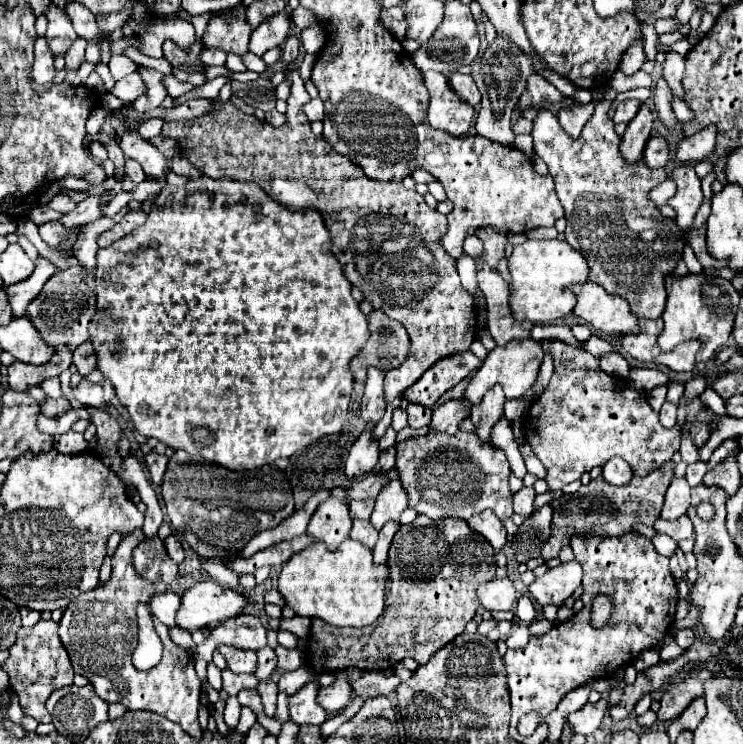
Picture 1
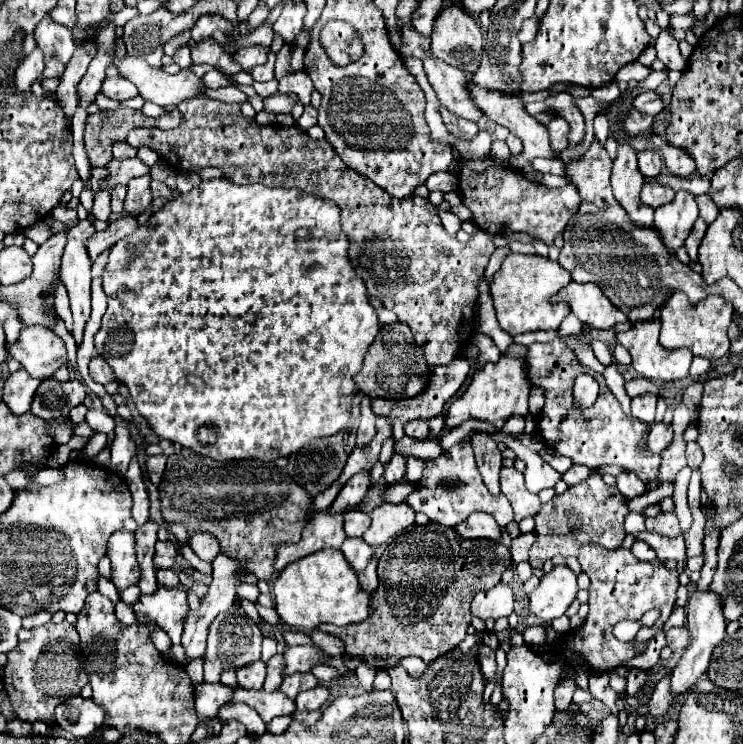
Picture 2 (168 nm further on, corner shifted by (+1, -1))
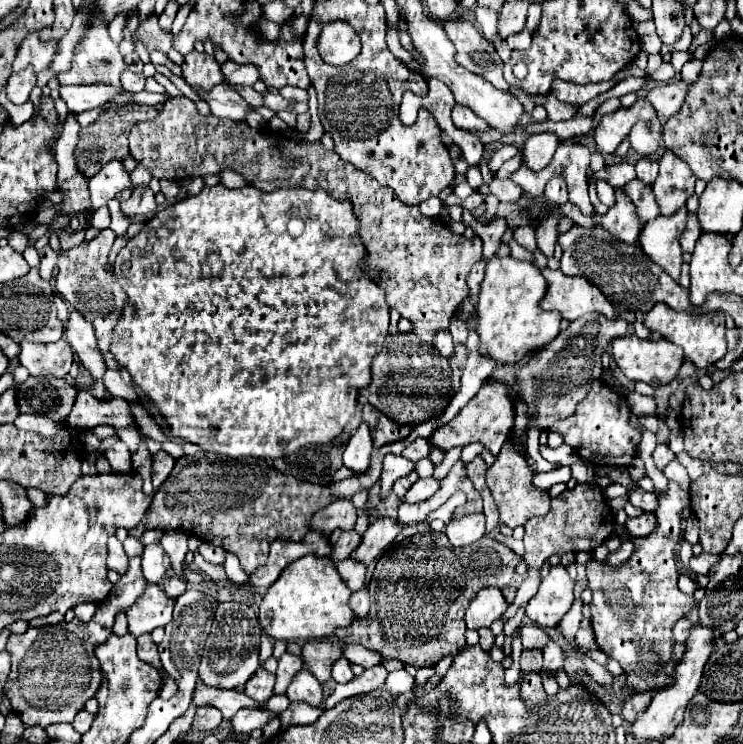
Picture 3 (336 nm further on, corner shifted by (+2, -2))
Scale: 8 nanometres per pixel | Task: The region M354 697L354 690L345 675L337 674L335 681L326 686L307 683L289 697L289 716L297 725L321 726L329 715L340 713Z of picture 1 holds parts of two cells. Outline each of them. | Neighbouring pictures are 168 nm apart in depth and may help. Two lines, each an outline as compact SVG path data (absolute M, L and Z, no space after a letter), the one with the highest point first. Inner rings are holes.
M337 674L335 681L326 686L320 686L318 694L321 707L329 715L340 713L354 697L354 690L346 680L345 675Z
M307 683L305 687L289 697L289 716L297 725L309 723L309 725L321 726L329 714L321 707L318 694L320 685Z

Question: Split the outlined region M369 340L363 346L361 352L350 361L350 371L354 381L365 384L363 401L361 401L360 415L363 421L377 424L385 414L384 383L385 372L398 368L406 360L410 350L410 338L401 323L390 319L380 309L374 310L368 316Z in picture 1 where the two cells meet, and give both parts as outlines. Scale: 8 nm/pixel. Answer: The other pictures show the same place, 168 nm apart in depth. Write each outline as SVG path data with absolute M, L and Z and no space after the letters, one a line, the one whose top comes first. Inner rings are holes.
M380 309L368 316L368 328L369 340L350 361L354 381L364 384L370 367L380 368L383 372L394 370L406 360L410 350L410 338L405 327Z
M370 367L366 377L363 401L360 403L360 415L368 425L377 424L385 414L384 383L385 372L380 368Z

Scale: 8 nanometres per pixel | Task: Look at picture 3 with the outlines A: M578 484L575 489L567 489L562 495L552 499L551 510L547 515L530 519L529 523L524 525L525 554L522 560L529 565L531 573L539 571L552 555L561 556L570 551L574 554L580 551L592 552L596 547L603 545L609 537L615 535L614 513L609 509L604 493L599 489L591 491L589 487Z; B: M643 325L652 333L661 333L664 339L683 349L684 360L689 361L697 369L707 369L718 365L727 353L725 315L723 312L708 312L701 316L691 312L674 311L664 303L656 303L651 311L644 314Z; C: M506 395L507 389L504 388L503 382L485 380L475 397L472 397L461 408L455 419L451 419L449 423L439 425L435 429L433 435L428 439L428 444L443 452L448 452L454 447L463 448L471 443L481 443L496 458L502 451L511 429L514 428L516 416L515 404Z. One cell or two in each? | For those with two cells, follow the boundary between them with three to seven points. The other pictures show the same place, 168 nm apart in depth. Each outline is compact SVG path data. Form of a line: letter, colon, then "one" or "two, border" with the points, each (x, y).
A: one
B: one
C: one

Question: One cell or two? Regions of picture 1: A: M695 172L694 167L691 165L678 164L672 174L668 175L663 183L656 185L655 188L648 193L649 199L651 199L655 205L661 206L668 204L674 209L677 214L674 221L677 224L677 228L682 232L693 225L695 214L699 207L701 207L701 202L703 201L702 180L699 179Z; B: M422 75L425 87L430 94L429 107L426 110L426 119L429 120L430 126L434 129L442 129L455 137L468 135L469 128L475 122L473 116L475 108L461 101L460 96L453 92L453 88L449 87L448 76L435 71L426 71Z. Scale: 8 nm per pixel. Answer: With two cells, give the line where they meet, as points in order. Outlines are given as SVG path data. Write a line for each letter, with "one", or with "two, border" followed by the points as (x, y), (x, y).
A: two, border (670, 175), (675, 184), (675, 192), (667, 201), (668, 203)
B: one

